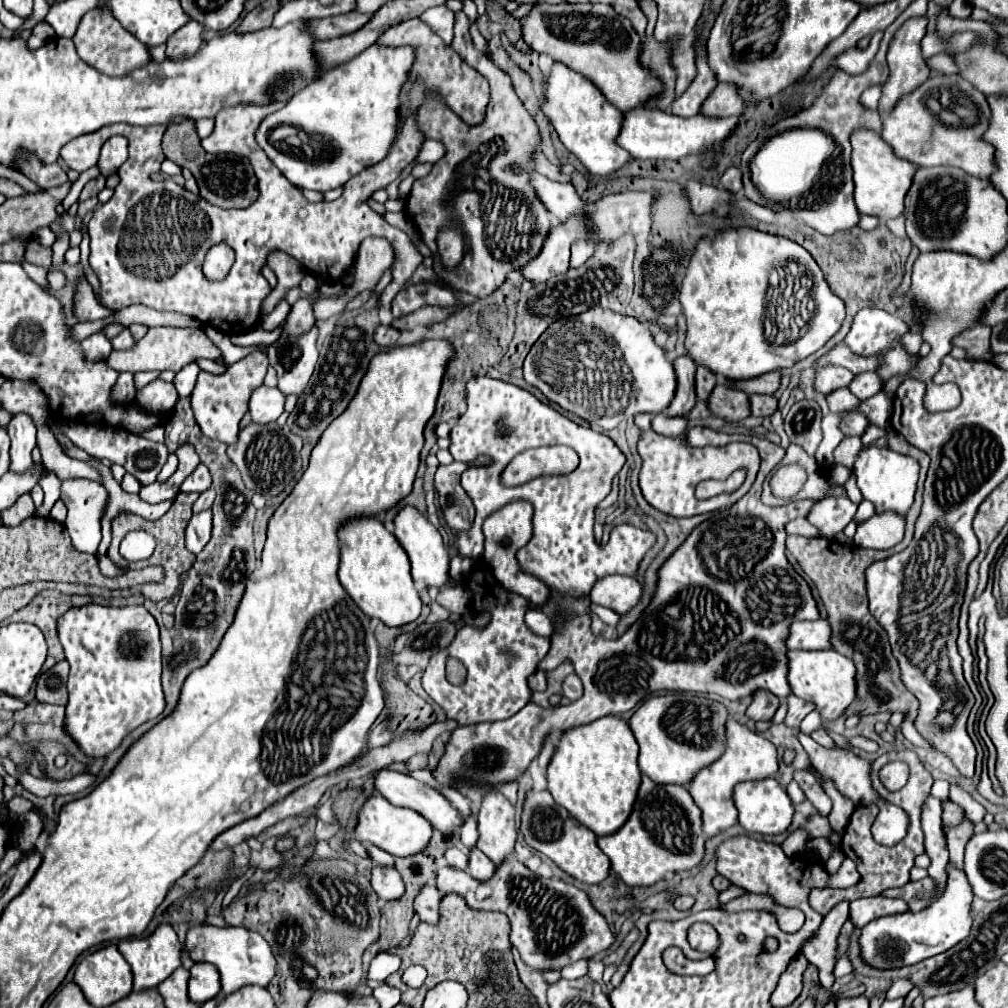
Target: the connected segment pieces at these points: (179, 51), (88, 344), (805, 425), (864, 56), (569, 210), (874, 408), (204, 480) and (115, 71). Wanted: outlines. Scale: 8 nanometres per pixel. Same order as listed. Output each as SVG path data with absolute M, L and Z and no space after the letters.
M189 21L183 25L171 39L167 39L167 55L173 55L175 59L191 57L195 51L199 51L203 45L203 25L197 21Z
M93 333L85 341L81 341L81 349L85 353L85 361L105 361L113 351L111 341L103 333Z
M811 399L795 401L785 417L785 433L791 443L801 445L809 455L815 455L821 443L821 407Z
M883 31L876 32L871 38L871 43L867 49L859 49L855 47L849 50L849 53L841 55L839 59L835 59L835 65L847 73L865 73L869 63L873 61L881 39L883 37Z
M527 171L527 175L531 187L535 189L535 195L539 197L539 201L543 201L543 205L555 219L565 221L569 215L583 215L591 209L589 203L581 201L571 183L551 181L549 177L537 171Z
M879 391L877 395L861 401L853 411L861 411L869 419L871 425L877 425L881 429L887 429L891 413L893 413L893 403L891 397L883 391Z
M199 463L197 469L195 469L195 473L191 473L191 477L187 477L181 483L181 491L187 491L187 493L189 491L199 491L199 493L203 493L205 489L209 489L209 485L211 485L209 469L203 463Z
M109 5L95 7L83 15L83 19L73 35L73 43L75 43L79 57L83 61L87 61L89 65L99 67L99 71L105 75L125 77L127 73L133 73L135 69L141 69L143 65L147 65L151 61L149 49L141 41L137 41L127 29L121 27L121 23L113 17Z

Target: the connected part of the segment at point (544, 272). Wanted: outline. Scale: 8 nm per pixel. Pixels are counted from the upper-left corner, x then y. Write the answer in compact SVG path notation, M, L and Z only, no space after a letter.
M571 217L571 221L565 221L563 225L553 225L547 241L543 241L543 249L535 259L531 259L523 275L533 281L547 281L553 275L565 273L569 269L569 247L583 237L583 225Z

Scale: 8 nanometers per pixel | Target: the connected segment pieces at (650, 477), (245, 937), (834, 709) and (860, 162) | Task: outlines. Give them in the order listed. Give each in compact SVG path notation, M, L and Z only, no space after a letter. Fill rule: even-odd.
M647 429L647 431L641 431L637 451L643 459L643 467L639 473L639 485L641 485L643 497L655 509L667 515L675 515L677 518L692 517L731 507L751 489L755 475L759 471L759 453L749 443L729 443L725 447L691 447L687 445L685 435L663 437L655 433L653 429ZM741 467L747 469L747 479L737 491L729 495L717 495L713 499L695 499L695 487L699 481L711 478L726 479L735 469L741 469Z
M197 925L189 929L185 947L189 949L195 963L209 961L219 969L223 993L235 993L235 989L241 989L243 985L267 987L271 983L271 977L275 977L275 957L267 941L255 931L247 931L243 927Z
M835 649L825 651L789 651L789 685L791 693L813 701L817 711L821 713L823 721L835 721L845 715L847 707L855 699L855 665L849 657L843 657L841 653L835 653Z
M869 129L855 131L851 135L853 145L853 181L855 181L855 205L861 215L873 215L881 219L895 219L903 215L903 199L907 195L907 189L911 187L911 179L915 177L915 165L909 161L903 161L901 157L895 157L895 151L883 141L879 135L875 135Z

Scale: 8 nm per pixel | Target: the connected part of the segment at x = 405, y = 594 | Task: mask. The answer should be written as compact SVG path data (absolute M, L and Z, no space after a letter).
M353 517L339 527L341 563L339 581L367 617L377 617L389 627L411 623L421 613L421 597L413 585L407 553L393 533L375 517Z

